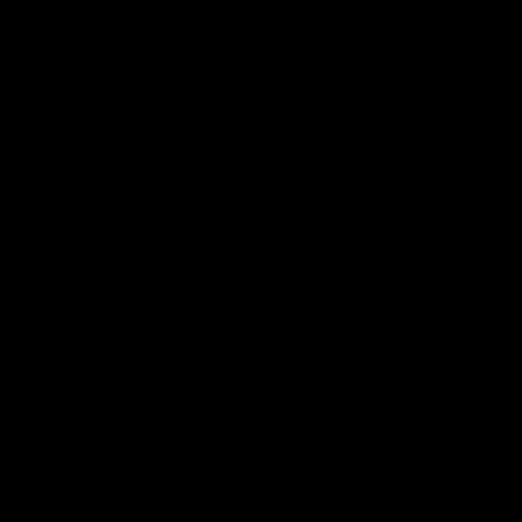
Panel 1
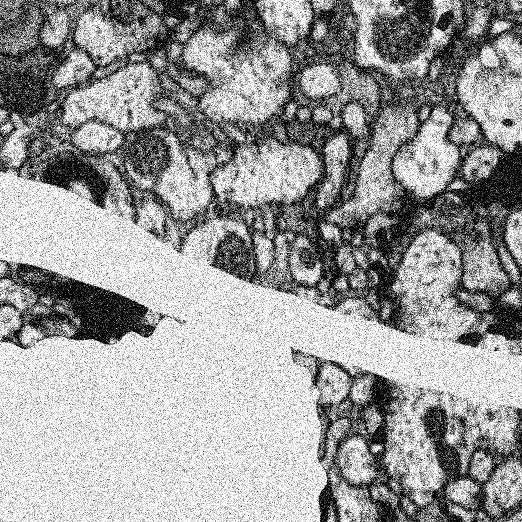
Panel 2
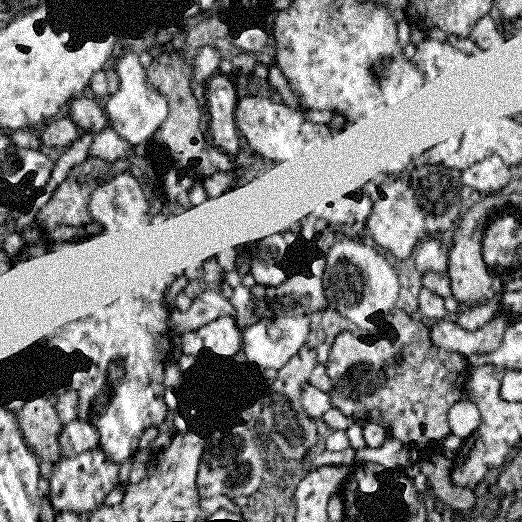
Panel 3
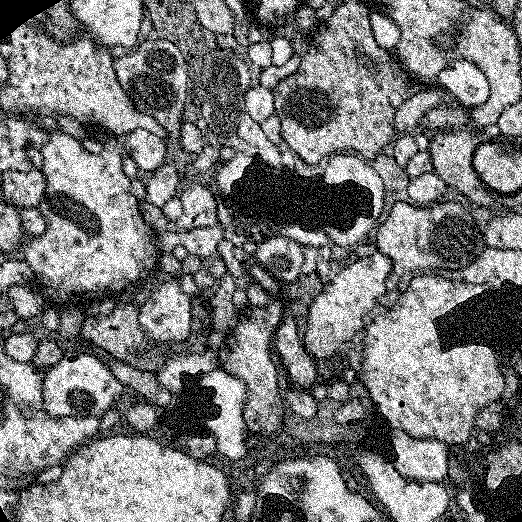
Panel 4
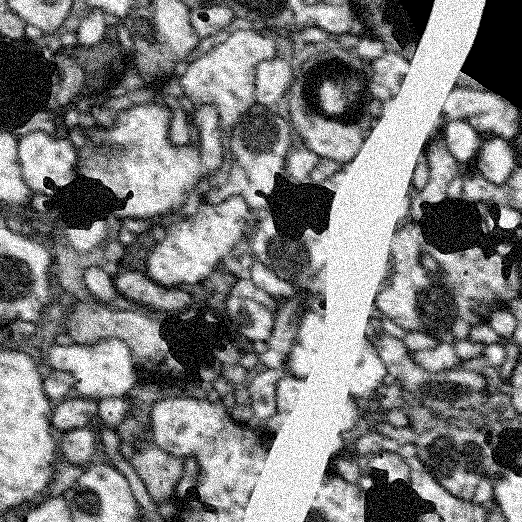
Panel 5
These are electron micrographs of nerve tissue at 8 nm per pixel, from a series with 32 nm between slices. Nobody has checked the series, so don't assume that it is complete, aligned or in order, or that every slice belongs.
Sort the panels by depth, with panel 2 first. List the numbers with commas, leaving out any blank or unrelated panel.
2, 5, 3, 4

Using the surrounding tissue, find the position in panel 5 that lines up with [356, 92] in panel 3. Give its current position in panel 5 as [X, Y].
[189, 164]

